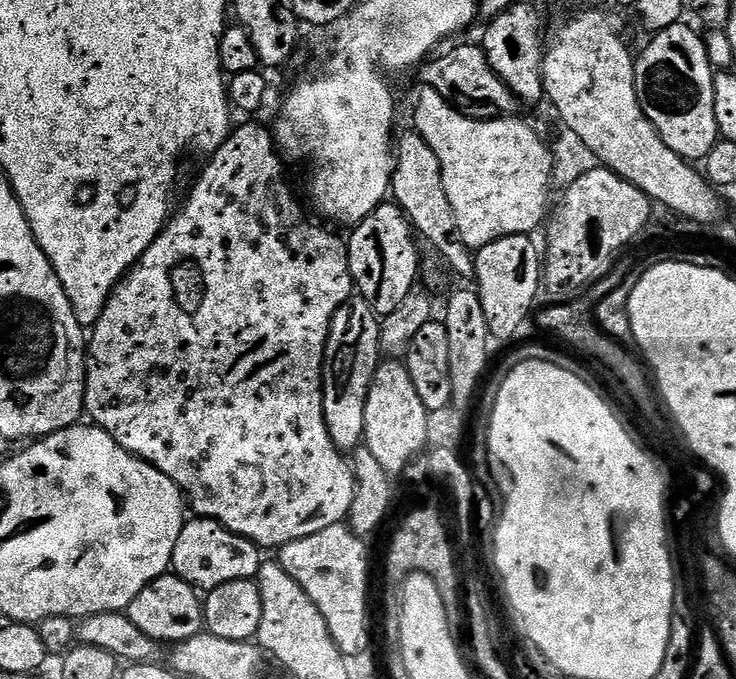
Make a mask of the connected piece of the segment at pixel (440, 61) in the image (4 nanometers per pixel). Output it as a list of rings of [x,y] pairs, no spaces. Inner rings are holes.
[[[479,43],[460,44],[449,52],[443,52],[441,51],[439,55],[429,59],[423,65],[423,83],[429,88],[438,90],[438,94],[446,98],[449,106],[458,110],[466,118],[475,120],[503,120],[517,115],[516,96],[506,86],[506,82],[502,82],[502,78],[494,74],[484,49]]]

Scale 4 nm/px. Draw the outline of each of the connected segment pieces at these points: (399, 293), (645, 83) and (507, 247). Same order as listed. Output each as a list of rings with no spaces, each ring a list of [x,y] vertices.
[[[385,202],[355,225],[351,232],[352,237],[347,237],[346,243],[355,291],[372,307],[377,317],[394,314],[394,310],[402,306],[402,298],[417,287],[416,271],[420,268],[420,256],[416,253],[417,237],[408,217],[397,203]]]
[[[681,22],[655,33],[641,56],[635,57],[636,93],[646,118],[656,127],[658,134],[680,156],[689,162],[703,161],[710,154],[720,136],[720,127],[714,110],[714,67],[707,57],[705,37],[697,29]]]
[[[528,234],[503,236],[475,253],[474,288],[486,314],[488,331],[495,339],[514,339],[537,307],[536,295],[542,292],[542,252],[532,239]]]

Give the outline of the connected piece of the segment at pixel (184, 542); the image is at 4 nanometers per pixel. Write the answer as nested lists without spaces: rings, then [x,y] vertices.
[[[192,518],[185,523],[174,546],[171,571],[197,590],[211,590],[235,580],[256,580],[262,563],[261,549],[253,540],[247,540],[224,528],[217,520]]]

